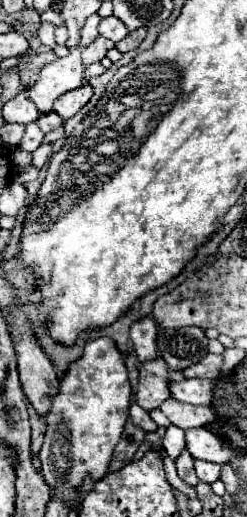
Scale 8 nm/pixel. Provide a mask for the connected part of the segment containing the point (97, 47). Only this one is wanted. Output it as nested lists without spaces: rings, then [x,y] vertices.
[[[95,39],[89,47],[85,47],[83,49],[83,53],[81,53],[81,61],[83,61],[83,65],[91,65],[91,63],[99,63],[103,57],[105,57],[105,53],[109,51],[109,49],[113,49],[113,41],[109,41],[109,39]]]

